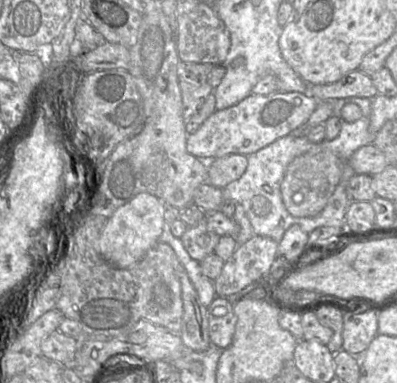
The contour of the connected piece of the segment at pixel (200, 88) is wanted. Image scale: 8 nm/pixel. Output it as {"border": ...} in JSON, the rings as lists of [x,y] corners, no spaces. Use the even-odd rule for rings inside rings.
{"border":[[[179,61],[178,79],[183,102],[183,117],[187,122],[196,115],[211,94],[214,88],[206,82],[199,82],[187,76],[185,62]]]}

